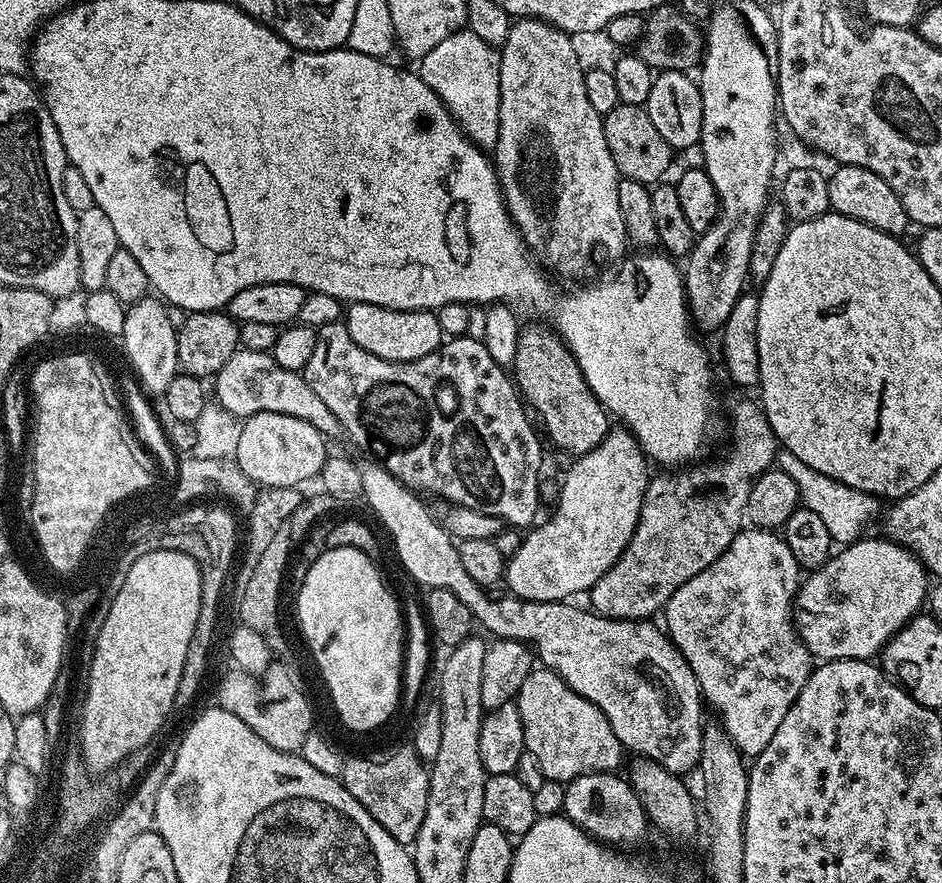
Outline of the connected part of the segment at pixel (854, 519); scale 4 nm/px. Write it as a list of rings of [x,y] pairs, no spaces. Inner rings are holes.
[[[779,449],[776,453],[775,465],[782,469],[784,473],[790,475],[794,484],[798,486],[801,505],[818,515],[826,525],[826,530],[831,534],[831,538],[838,544],[849,544],[861,537],[864,526],[871,520],[878,510],[879,499],[872,495],[866,495],[853,487],[848,487],[844,483],[828,478],[818,470],[806,466],[806,462],[801,462],[794,454],[784,449]]]

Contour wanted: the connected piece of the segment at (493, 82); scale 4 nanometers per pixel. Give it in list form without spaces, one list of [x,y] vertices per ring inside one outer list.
[[[470,31],[450,34],[441,45],[434,46],[418,64],[420,77],[440,98],[456,119],[465,136],[479,148],[495,149],[498,138],[498,106],[500,105],[500,54],[491,48],[478,34]]]

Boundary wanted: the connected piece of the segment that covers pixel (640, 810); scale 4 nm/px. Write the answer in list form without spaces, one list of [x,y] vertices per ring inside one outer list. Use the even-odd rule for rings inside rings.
[[[615,771],[584,773],[565,783],[562,790],[563,815],[593,840],[609,846],[628,846],[624,844],[636,844],[650,832],[650,821],[642,802],[638,802],[636,792],[627,779]]]

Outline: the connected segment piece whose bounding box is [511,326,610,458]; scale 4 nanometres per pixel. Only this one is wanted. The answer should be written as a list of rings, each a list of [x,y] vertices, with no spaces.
[[[525,327],[523,331],[521,331],[520,337],[517,340],[518,350],[514,354],[514,362],[511,365],[511,367],[514,369],[514,383],[521,397],[523,397],[523,399],[526,401],[527,407],[531,409],[533,413],[535,413],[534,411],[536,411],[537,414],[540,415],[540,420],[542,423],[544,423],[544,428],[546,431],[548,431],[549,438],[552,439],[553,442],[556,443],[562,451],[569,452],[569,457],[575,458],[577,456],[585,456],[587,452],[589,452],[590,450],[594,450],[594,446],[598,446],[598,442],[602,442],[602,438],[606,438],[606,434],[610,430],[610,417],[598,402],[598,398],[590,390],[590,386],[586,382],[586,378],[582,374],[582,370],[578,366],[578,362],[575,360],[575,358],[573,358],[570,349],[568,349],[568,347],[564,345],[563,340],[561,340],[560,337],[556,335],[555,331],[553,331],[551,327],[540,327],[544,328]]]

